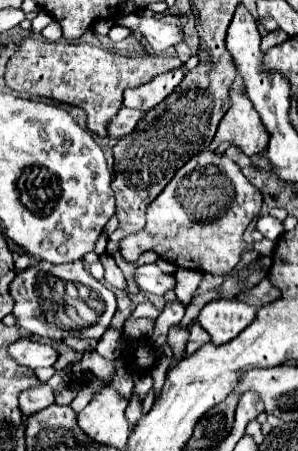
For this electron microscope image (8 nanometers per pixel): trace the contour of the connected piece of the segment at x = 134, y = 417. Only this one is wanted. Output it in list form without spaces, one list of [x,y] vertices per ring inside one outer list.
[[[133,394],[133,398],[129,400],[127,404],[127,410],[125,410],[125,418],[129,420],[129,428],[133,430],[137,420],[141,420],[141,400],[137,398],[137,394]]]

